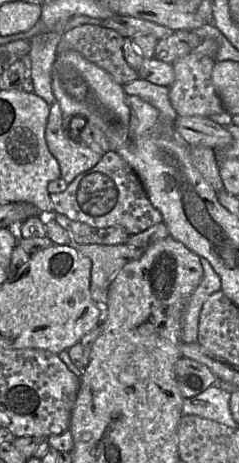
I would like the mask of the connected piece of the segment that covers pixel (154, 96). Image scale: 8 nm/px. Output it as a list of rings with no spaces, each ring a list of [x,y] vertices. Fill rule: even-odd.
[[[139,78],[122,87],[126,94],[138,96],[153,105],[160,112],[161,122],[165,124],[167,131],[169,125],[173,127],[178,115],[170,102],[168,86],[156,85]]]

